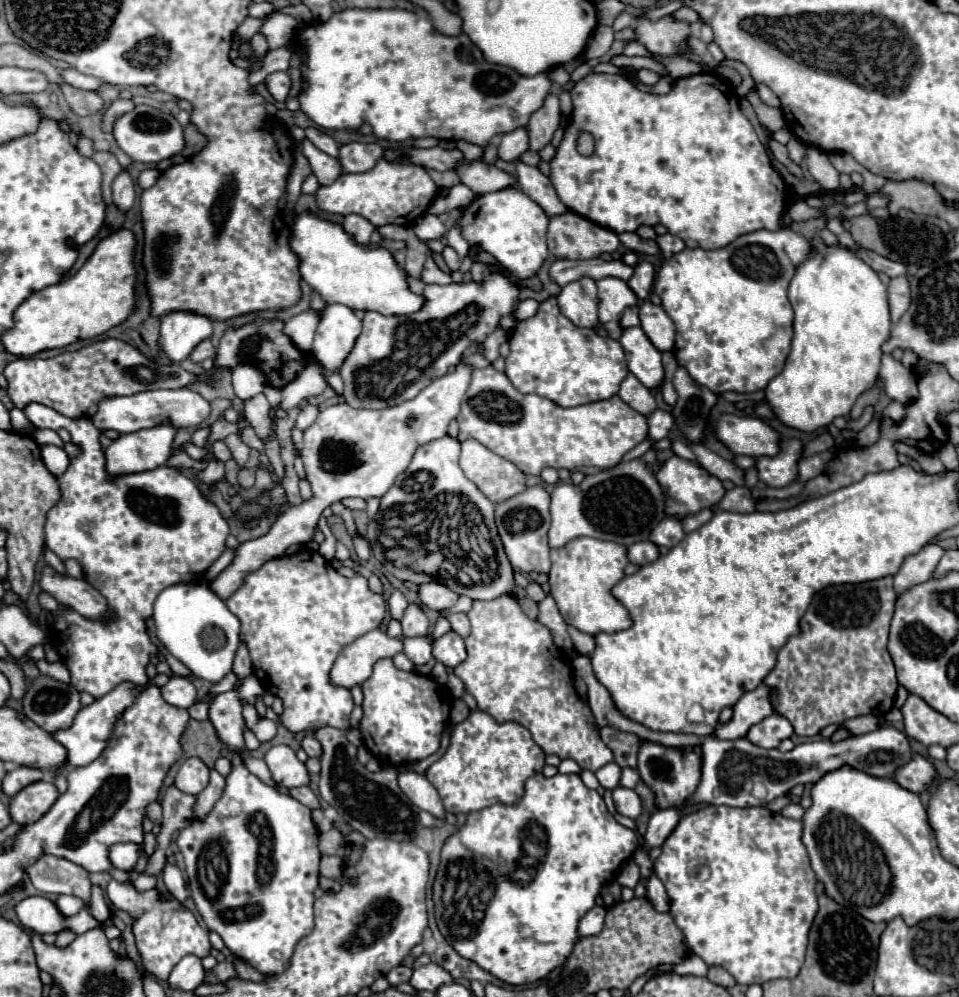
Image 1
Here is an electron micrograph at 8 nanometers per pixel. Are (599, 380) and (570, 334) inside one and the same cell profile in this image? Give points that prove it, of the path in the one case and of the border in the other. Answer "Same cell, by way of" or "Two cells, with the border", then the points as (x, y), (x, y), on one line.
Same cell, by way of (581, 357)

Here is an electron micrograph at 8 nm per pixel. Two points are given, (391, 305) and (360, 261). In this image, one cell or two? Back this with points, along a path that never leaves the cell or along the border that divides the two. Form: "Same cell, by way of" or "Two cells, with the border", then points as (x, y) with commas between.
Same cell, by way of (378, 285)

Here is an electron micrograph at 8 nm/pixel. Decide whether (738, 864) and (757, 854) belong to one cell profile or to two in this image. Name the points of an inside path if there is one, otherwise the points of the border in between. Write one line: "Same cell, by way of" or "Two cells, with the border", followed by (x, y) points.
Same cell, by way of (745, 859)

